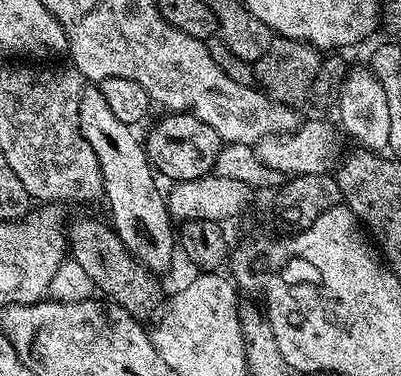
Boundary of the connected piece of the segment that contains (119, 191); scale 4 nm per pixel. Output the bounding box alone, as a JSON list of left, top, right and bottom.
[78,84,178,271]

